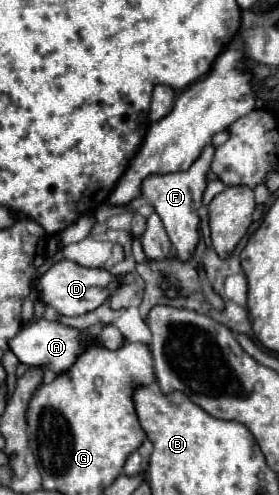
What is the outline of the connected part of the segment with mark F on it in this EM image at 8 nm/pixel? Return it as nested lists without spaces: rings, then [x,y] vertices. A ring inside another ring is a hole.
[[[207,145],[203,149],[203,153],[199,155],[199,159],[187,171],[165,173],[165,175],[149,175],[141,185],[141,195],[135,197],[131,203],[127,203],[127,205],[105,203],[103,207],[99,207],[99,211],[95,213],[97,223],[107,223],[113,215],[119,215],[119,213],[133,213],[141,205],[153,205],[153,209],[157,211],[157,215],[161,217],[161,221],[167,229],[167,235],[169,235],[169,239],[175,247],[177,257],[183,259],[183,261],[189,259],[191,253],[195,251],[197,241],[199,241],[199,215],[197,215],[197,211],[201,207],[203,193],[205,193],[205,187],[207,187],[207,171],[211,167],[213,153],[215,153],[215,147]]]

